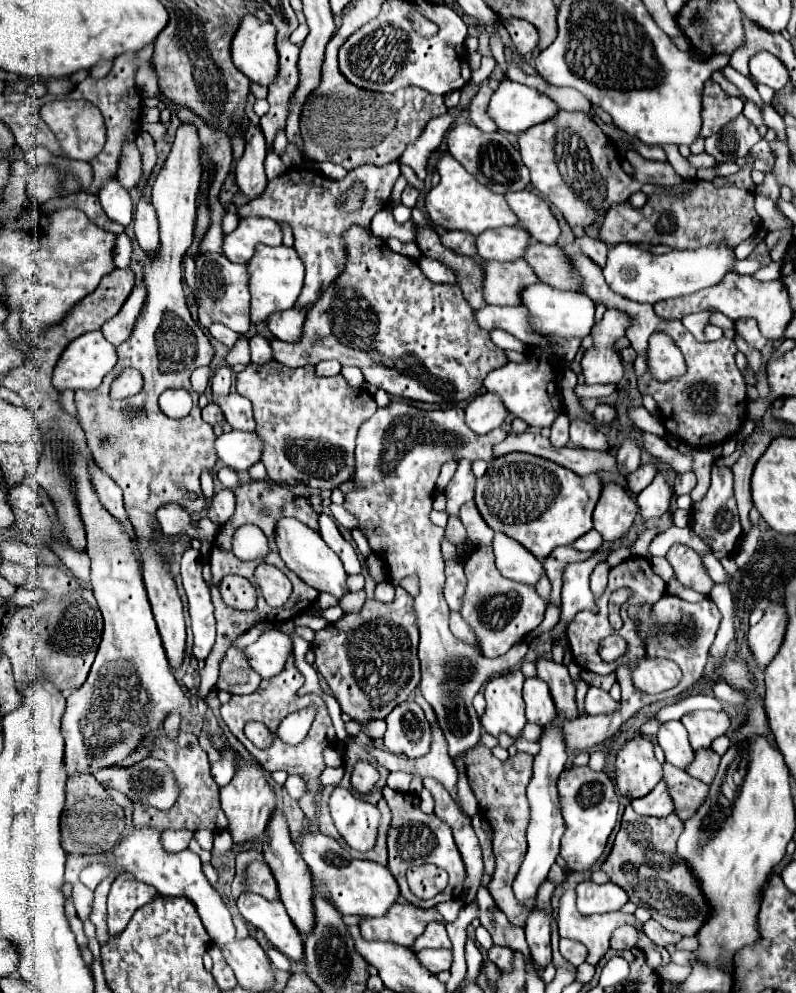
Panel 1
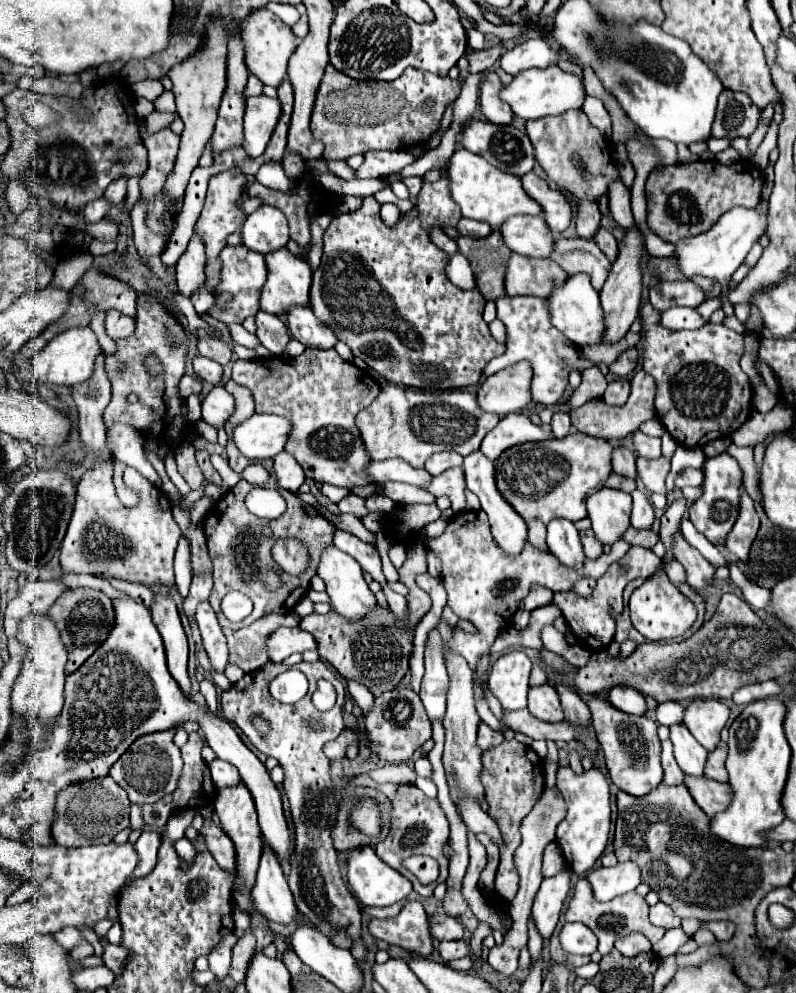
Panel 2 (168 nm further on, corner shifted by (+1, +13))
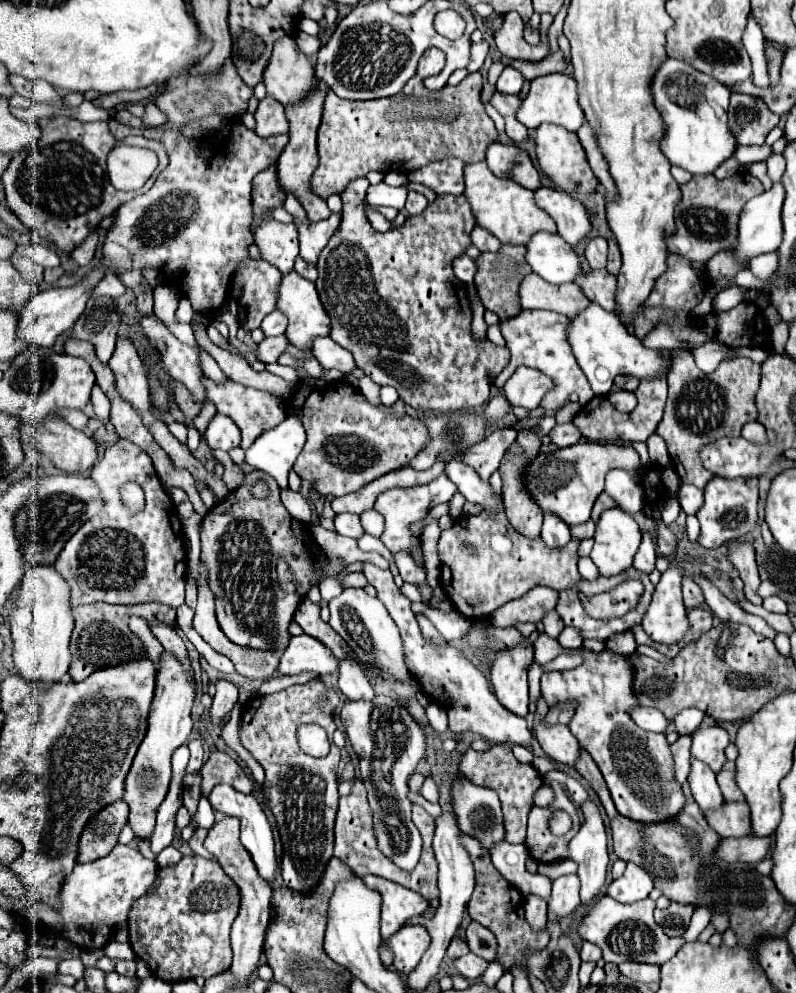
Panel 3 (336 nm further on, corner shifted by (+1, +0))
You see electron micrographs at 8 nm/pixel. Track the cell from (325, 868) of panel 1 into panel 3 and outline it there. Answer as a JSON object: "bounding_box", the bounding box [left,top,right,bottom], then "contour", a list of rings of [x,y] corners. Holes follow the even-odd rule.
{"bounding_box":[362,875,428,941],"contour":[[[364,875],[362,881],[366,883],[366,887],[370,887],[382,895],[380,933],[382,933],[384,941],[390,935],[394,935],[406,919],[422,915],[428,907],[428,901],[420,893],[414,893],[414,891],[410,891],[398,883],[392,883],[388,879]]]}

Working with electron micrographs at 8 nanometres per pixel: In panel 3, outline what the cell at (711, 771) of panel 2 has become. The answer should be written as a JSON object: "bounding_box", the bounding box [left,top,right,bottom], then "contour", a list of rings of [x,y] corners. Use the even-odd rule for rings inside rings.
{"bounding_box":[716,761,744,801],"contour":[[[726,761],[724,767],[722,767],[722,771],[716,777],[718,777],[720,791],[724,795],[724,801],[744,801],[742,791],[734,783],[734,763],[732,761]]]}

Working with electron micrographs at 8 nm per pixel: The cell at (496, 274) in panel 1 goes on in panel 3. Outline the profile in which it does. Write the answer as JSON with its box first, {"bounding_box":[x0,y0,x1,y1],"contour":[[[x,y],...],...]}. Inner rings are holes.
{"bounding_box":[520,273,590,319],"contour":[[[534,273],[526,275],[524,281],[520,283],[522,309],[548,309],[548,311],[568,315],[572,319],[582,309],[586,309],[588,303],[590,301],[574,283],[552,285]]]}

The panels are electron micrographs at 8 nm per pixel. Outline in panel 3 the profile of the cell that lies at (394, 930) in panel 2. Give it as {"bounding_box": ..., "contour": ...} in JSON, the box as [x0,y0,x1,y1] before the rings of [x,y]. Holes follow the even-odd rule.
{"bounding_box":[386,925,430,975],"contour":[[[404,925],[386,941],[386,947],[394,953],[396,971],[404,975],[418,967],[428,945],[430,935],[422,925]]]}

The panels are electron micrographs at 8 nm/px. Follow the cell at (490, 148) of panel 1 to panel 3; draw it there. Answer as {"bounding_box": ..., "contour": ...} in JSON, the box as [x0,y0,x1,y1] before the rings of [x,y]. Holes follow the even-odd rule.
{"bounding_box":[486,143,540,189],"contour":[[[492,143],[486,149],[486,165],[490,171],[498,177],[512,179],[520,183],[526,189],[538,189],[540,187],[540,173],[530,161],[530,155],[516,147],[516,145],[504,145],[504,143]]]}

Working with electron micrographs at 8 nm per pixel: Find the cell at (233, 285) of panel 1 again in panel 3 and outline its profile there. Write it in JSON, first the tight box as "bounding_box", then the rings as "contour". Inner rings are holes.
{"bounding_box":[234,259,282,331],"contour":[[[244,259],[234,271],[234,285],[242,291],[240,305],[240,327],[252,331],[260,327],[262,319],[274,311],[278,285],[282,273],[262,259]]]}

